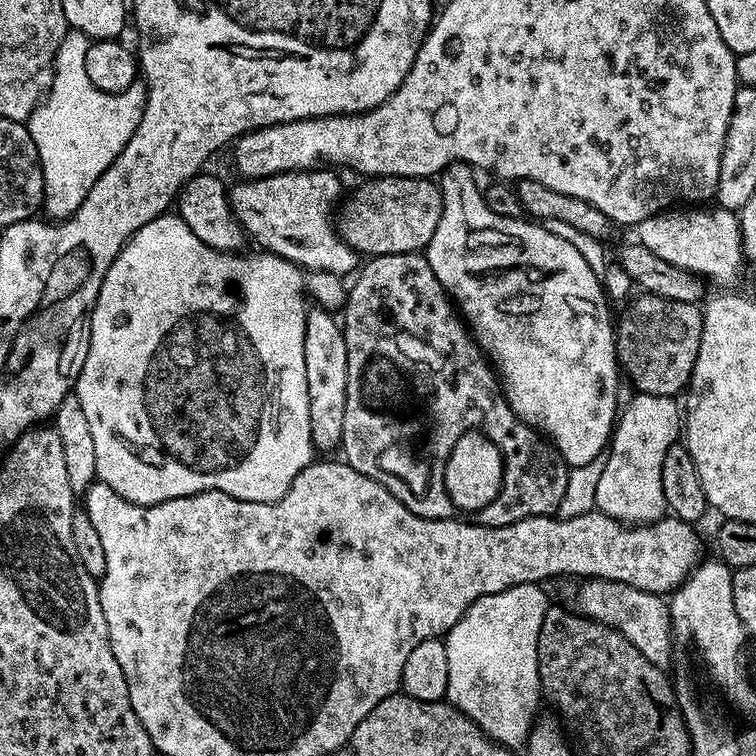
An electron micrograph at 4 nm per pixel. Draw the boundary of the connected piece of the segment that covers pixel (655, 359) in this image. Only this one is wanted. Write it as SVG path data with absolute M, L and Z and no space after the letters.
M640 294L615 325L618 364L627 383L629 380L637 393L679 397L689 387L703 325L704 313L695 304Z

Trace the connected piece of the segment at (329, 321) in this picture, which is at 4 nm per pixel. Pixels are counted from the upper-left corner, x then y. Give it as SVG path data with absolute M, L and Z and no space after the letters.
M312 306L307 309L308 325L304 339L306 354L306 394L310 398L310 432L313 449L340 448L342 417L346 415L346 338L339 319L327 308Z

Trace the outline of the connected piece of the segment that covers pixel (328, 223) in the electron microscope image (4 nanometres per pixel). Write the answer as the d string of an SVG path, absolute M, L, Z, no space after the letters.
M305 170L302 172L279 172L273 176L263 176L257 180L241 179L241 184L231 185L228 201L244 227L249 241L257 240L259 247L265 253L281 256L292 264L298 264L305 270L314 272L333 272L341 278L355 273L358 268L356 259L358 253L345 240L340 239L337 225L334 223L334 209L341 199L340 180L335 176L335 171Z

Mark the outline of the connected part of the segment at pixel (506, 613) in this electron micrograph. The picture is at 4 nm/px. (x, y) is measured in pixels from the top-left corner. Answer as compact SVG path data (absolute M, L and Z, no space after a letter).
M519 584L498 594L481 596L464 611L464 617L450 629L444 640L446 662L450 666L447 703L470 717L491 740L513 750L527 745L537 715L536 703L542 700L538 634L542 630L544 611L550 607L550 600L544 597L542 589L540 584Z

